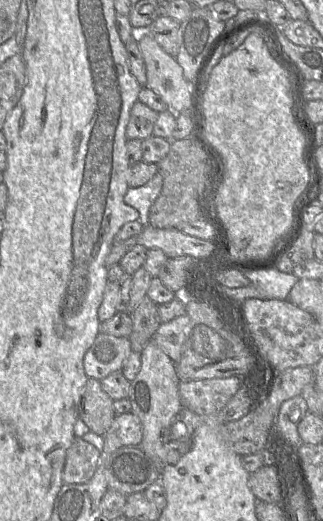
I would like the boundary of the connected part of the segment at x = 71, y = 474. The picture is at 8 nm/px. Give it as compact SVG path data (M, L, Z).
M75 437L66 452L63 484L84 484L93 477L101 452L81 437Z

